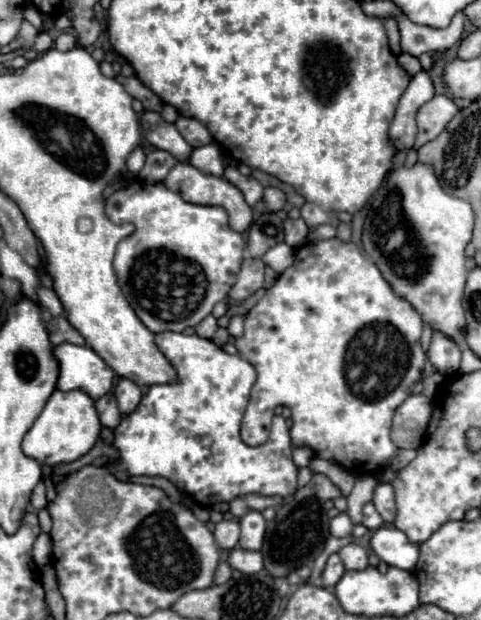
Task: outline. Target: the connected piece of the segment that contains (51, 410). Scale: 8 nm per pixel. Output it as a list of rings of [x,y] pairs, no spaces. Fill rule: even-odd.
[[[56,389],[50,395],[50,399],[44,405],[38,419],[34,421],[34,425],[24,435],[22,451],[28,457],[36,459],[38,463],[46,463],[46,465],[72,463],[94,447],[96,439],[100,437],[100,429],[102,429],[100,417],[98,417],[94,399],[88,393],[84,393],[80,389],[74,389],[74,391]]]

